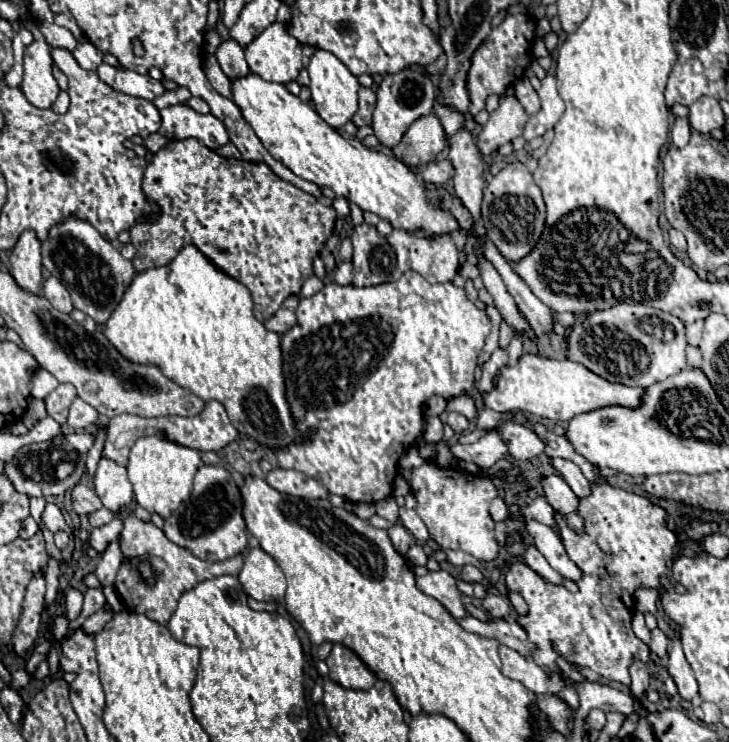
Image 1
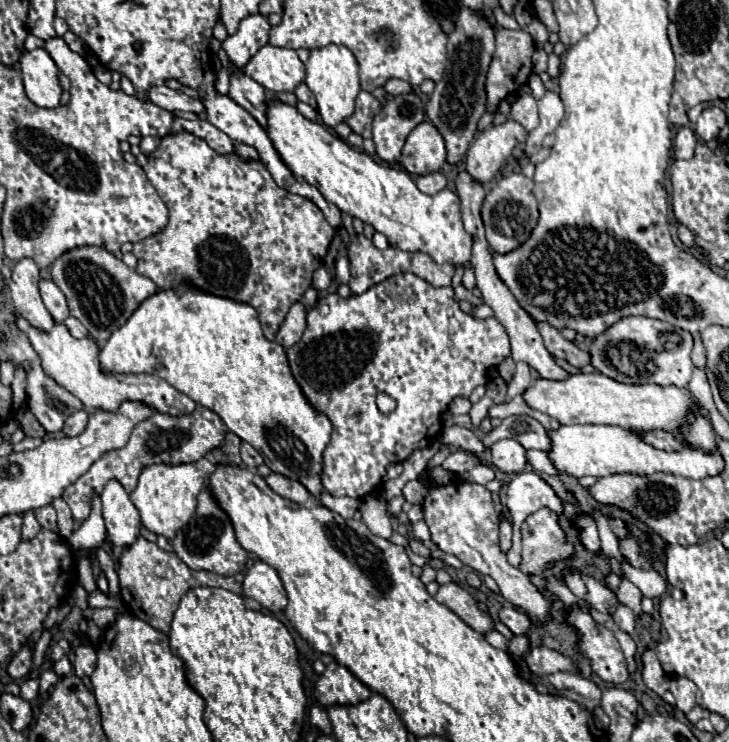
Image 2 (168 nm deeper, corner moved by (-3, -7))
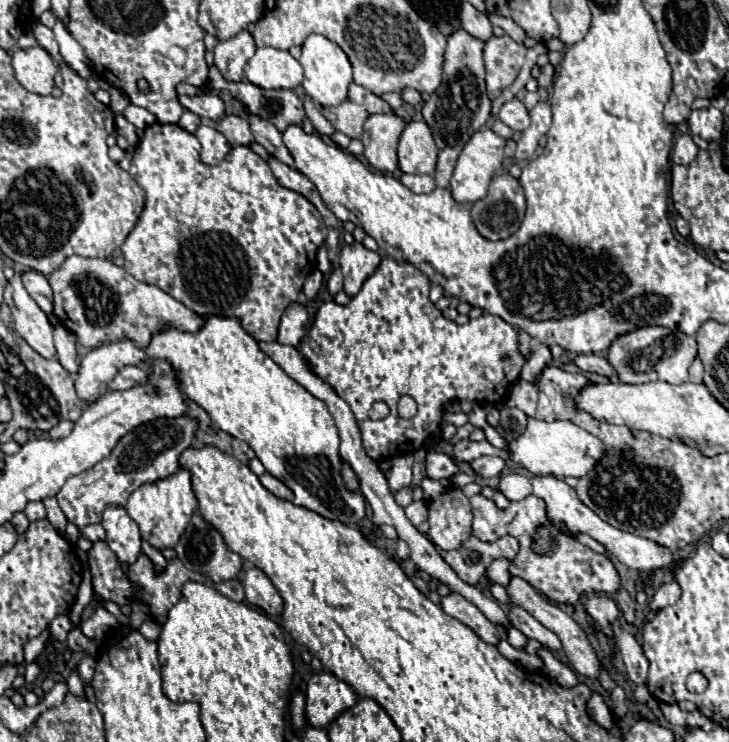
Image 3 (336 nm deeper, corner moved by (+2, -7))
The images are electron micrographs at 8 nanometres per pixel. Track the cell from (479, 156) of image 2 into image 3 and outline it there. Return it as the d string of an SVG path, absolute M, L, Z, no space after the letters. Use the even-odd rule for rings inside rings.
M485 128L485 130L477 130L469 142L465 144L465 148L461 150L453 176L451 176L451 194L457 202L461 204L473 204L477 200L481 200L483 196L487 196L487 188L489 182L493 178L493 174L501 168L503 162L503 148L505 148L505 138L497 136L493 130Z

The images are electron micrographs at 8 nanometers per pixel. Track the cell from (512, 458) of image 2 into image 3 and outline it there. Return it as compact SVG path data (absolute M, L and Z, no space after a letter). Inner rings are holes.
M481 456L471 462L471 468L475 474L479 474L483 478L491 478L491 476L499 476L503 472L505 460L497 458L497 456Z

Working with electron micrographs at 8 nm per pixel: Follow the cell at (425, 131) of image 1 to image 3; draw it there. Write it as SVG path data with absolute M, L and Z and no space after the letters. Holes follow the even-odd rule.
M413 120L405 126L397 147L398 166L407 174L433 174L437 162L437 144L425 120Z

